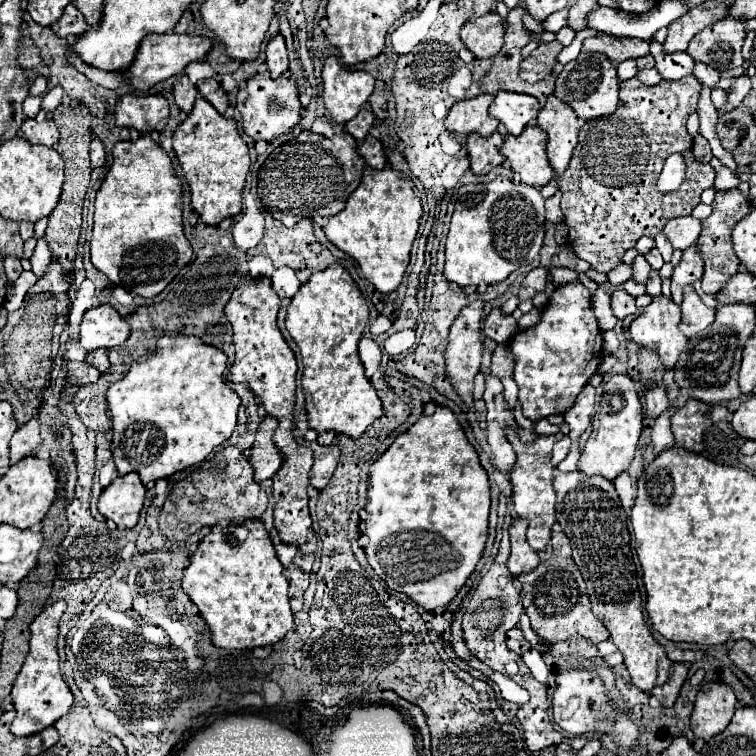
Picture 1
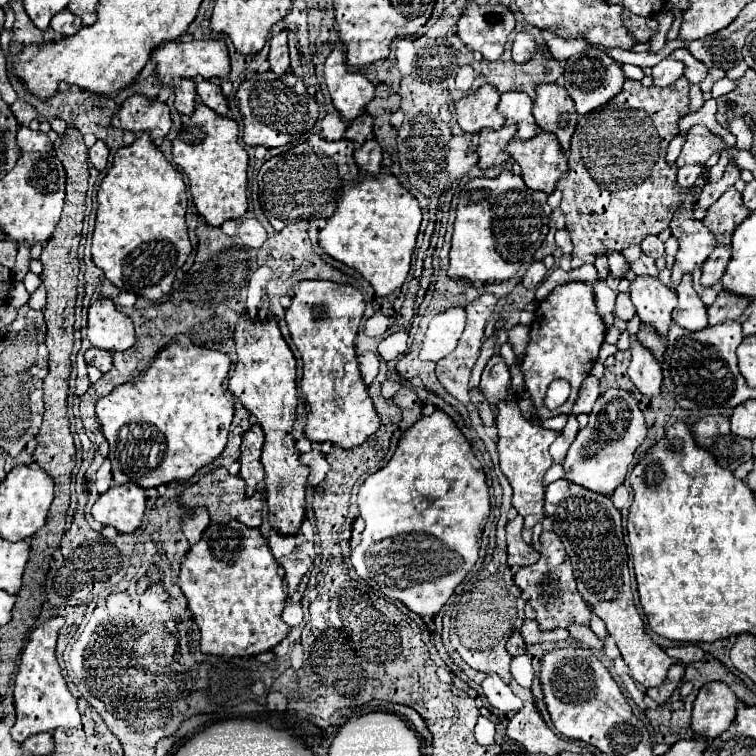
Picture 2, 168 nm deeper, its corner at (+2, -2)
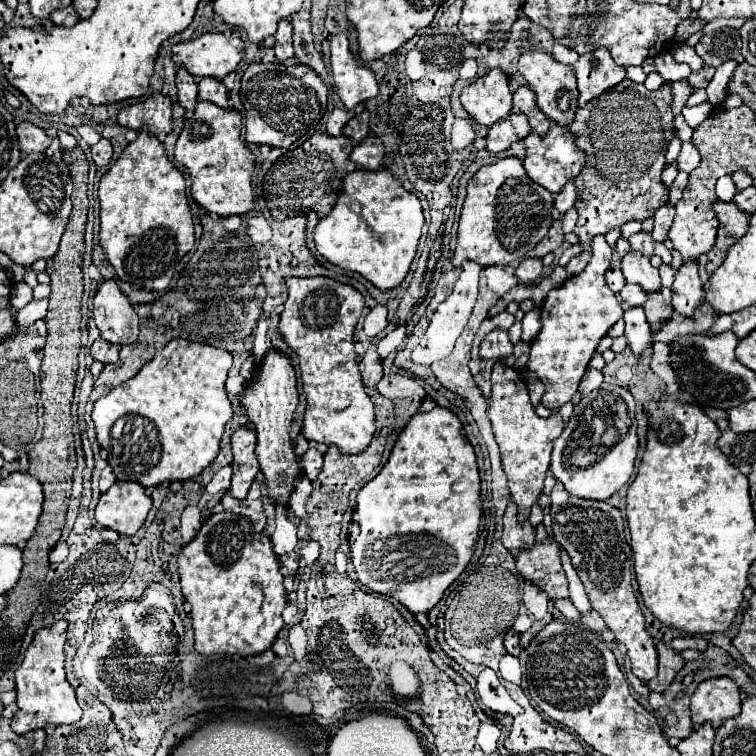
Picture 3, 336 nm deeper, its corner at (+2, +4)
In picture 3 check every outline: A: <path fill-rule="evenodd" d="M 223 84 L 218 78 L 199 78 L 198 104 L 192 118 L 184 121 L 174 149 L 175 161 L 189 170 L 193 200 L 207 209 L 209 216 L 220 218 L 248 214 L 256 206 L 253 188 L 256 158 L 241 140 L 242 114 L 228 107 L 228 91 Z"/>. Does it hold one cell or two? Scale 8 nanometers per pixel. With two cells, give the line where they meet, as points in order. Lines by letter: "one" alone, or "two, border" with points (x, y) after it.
A: two, border (198, 101), (211, 101), (221, 107), (228, 108)

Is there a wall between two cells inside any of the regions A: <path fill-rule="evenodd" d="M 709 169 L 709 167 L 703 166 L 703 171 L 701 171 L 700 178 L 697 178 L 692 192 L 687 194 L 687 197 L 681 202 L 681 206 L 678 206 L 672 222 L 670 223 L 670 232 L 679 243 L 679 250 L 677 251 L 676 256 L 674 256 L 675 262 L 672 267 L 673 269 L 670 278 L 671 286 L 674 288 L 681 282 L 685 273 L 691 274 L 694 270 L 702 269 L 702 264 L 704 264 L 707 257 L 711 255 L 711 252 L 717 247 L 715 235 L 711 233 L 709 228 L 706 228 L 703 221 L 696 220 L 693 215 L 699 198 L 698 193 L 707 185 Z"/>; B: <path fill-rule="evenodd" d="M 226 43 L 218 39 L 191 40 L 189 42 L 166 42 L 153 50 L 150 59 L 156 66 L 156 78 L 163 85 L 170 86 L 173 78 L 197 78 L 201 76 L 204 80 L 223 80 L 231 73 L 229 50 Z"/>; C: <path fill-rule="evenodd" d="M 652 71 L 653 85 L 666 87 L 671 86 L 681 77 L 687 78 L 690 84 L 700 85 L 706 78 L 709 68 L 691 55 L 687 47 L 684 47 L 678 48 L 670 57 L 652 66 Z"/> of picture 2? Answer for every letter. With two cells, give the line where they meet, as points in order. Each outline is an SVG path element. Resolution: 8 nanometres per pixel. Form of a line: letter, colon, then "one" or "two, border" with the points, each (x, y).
A: one
B: one
C: two, border (669, 57), (682, 63), (684, 76)

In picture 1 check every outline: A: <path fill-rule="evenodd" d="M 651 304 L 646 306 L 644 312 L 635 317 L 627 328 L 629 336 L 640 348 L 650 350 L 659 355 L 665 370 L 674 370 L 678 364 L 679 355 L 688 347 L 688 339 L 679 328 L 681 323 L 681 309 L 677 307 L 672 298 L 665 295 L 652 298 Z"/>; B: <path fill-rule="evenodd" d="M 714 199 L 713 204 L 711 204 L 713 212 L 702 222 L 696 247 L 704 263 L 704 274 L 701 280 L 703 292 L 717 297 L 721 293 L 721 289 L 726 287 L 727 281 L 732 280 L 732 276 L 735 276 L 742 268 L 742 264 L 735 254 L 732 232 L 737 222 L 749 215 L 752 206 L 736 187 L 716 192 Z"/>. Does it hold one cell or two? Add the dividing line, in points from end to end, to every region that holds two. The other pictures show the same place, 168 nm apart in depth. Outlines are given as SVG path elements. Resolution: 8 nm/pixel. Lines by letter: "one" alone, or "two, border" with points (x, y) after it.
A: one
B: one

